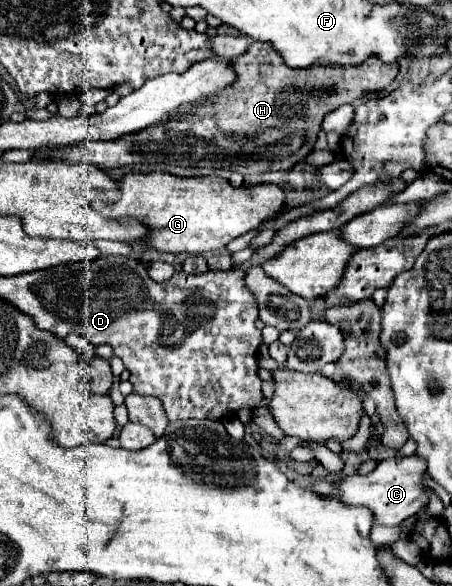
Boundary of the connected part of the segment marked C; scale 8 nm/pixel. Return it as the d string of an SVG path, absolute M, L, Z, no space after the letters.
M394 456L388 460L382 460L376 470L368 476L342 476L338 482L334 482L338 490L338 500L346 506L366 506L372 510L374 524L382 526L398 526L402 520L414 516L424 504L428 504L428 496L422 492L426 486L422 482L424 474L424 462L416 456Z

